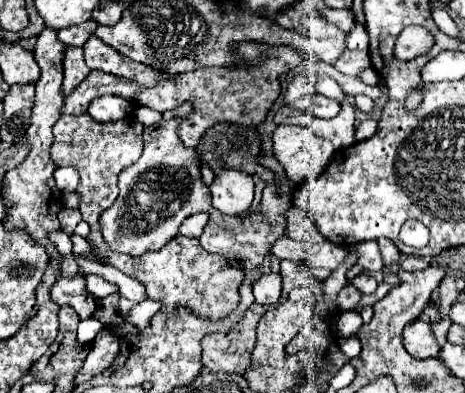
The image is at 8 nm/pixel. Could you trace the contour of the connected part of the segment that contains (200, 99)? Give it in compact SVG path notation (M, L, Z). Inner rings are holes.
M236 44L236 48L240 48L240 56L244 56L244 64L236 64L236 68L202 68L196 72L170 74L172 80L164 80L164 84L156 84L156 88L140 88L140 84L132 84L132 80L120 80L120 76L108 76L108 72L92 70L86 80L64 100L62 114L84 114L96 96L106 94L120 96L128 102L136 100L136 104L158 112L174 110L188 102L192 104L192 112L178 124L178 136L184 146L196 146L202 132L218 122L258 126L274 100L280 96L278 76L290 68L298 68L308 56L300 56L300 52L292 52L292 48L260 48L260 44ZM256 60L260 60L260 64L256 64Z

